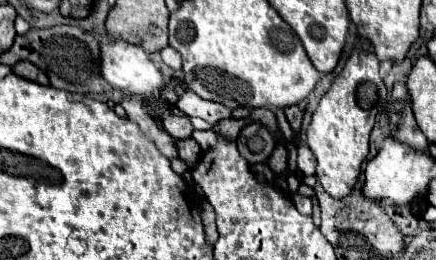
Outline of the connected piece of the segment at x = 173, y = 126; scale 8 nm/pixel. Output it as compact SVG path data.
M167 113L163 119L163 127L171 133L171 137L175 139L189 139L193 133L193 125L187 117L183 115L175 115L175 113Z

